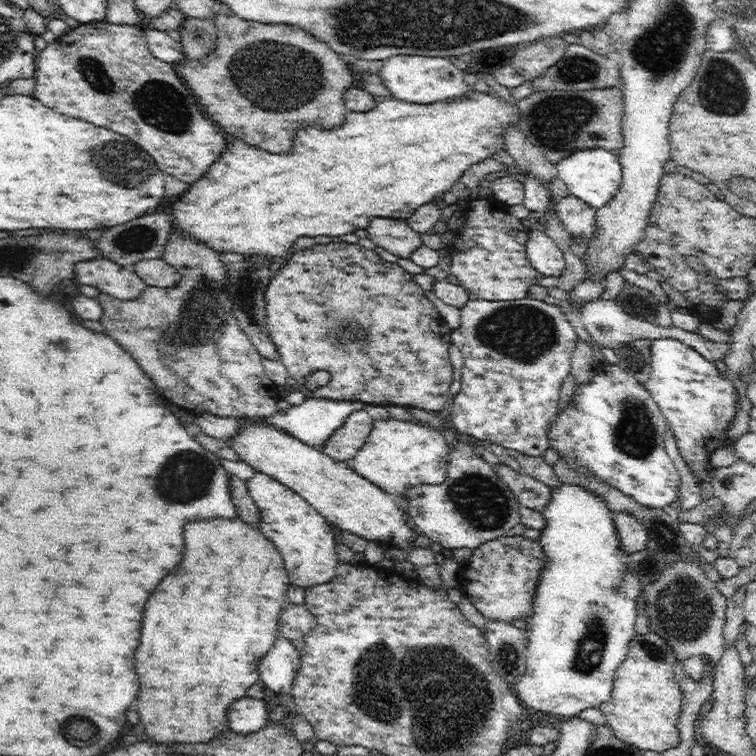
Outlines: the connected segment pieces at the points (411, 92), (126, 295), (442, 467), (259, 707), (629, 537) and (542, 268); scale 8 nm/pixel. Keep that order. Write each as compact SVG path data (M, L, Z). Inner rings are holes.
M400 55L387 58L379 70L384 85L388 87L390 96L406 102L432 104L446 98L456 98L469 94L468 84L464 82L464 72L458 70L446 57Z
M106 257L78 262L75 266L75 279L80 284L95 286L100 292L123 301L138 298L147 286L134 270Z
M394 418L376 420L373 430L355 458L348 465L358 474L379 486L388 494L404 495L408 488L418 484L438 485L446 480L449 462L449 444L439 429L426 423Z
M244 696L228 710L228 726L238 735L250 735L268 724L268 707L264 698Z
M624 511L613 513L612 515L622 551L628 555L646 549L648 533L642 521L638 517Z
M532 229L526 246L532 267L546 276L560 276L565 269L564 253L545 232Z

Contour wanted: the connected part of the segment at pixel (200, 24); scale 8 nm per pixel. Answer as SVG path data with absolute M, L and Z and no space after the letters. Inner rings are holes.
M185 17L179 34L184 56L189 59L204 58L217 45L217 28L214 18Z

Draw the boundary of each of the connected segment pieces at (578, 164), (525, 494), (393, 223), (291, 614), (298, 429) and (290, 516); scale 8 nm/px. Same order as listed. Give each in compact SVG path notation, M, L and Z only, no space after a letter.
M585 148L574 152L556 164L557 176L564 181L570 195L577 196L595 209L608 204L618 188L622 177L622 167L618 154L604 148Z
M504 464L494 466L498 477L502 479L518 499L520 506L543 512L551 501L552 487L523 472L516 472Z
M376 218L368 226L368 235L376 246L398 257L409 258L423 245L420 233L408 226L405 219Z
M287 603L280 612L279 632L289 641L302 640L317 624L317 618L304 604Z
M308 398L300 405L291 405L284 411L277 411L272 417L265 417L267 424L275 425L276 428L282 428L284 432L290 432L298 440L302 440L304 444L310 444L317 448L321 448L344 424L344 420L354 412L354 410L362 410L365 403L356 401L338 401L326 400L324 398Z
M256 472L246 481L248 494L260 510L260 528L268 540L279 548L291 584L303 588L330 582L336 576L340 562L336 552L334 528L314 507L296 491L278 482L270 475Z

